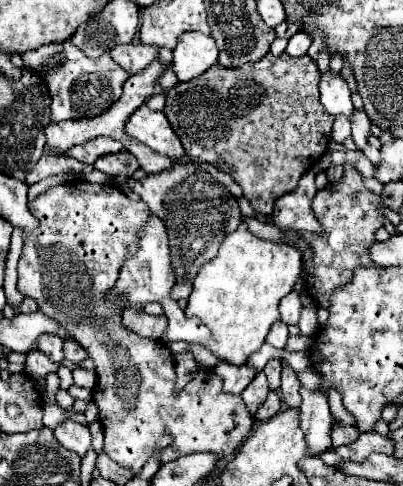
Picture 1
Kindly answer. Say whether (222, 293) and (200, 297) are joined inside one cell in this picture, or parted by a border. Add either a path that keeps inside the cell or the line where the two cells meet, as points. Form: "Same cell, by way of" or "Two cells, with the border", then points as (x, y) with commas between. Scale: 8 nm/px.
Same cell, by way of (211, 293)

